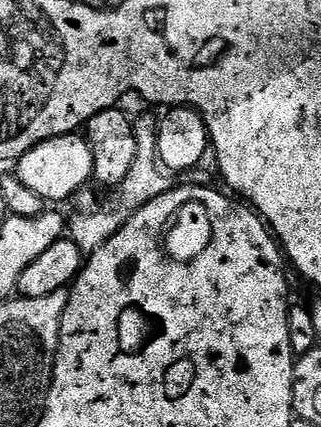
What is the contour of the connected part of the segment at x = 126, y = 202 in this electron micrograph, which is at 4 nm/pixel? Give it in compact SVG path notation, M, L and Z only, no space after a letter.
M142 114L133 119L136 136L136 160L132 160L132 168L128 168L128 176L118 187L113 189L106 206L94 206L91 210L82 210L79 214L69 215L68 230L76 236L82 247L83 255L89 256L94 249L106 243L125 222L144 204L158 202L161 194L169 195L176 185L175 175L167 171L158 158L156 140L158 139L158 118L155 115Z

